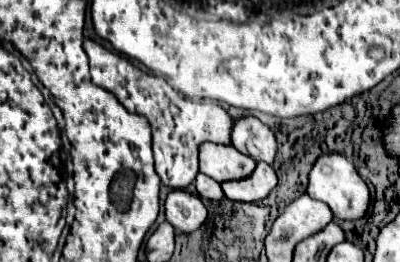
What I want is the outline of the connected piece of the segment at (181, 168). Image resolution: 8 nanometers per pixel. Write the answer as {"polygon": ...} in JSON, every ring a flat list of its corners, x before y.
{"polygon":[[85,40,83,50,89,56,93,84,113,92,129,112,141,114,149,120,153,130,155,172,159,174,161,184,169,186,171,190,185,190,195,182,199,172,199,146,203,142,231,144,233,118,217,102,185,100,167,84,165,78,141,72,125,56,109,52,93,40]]}

